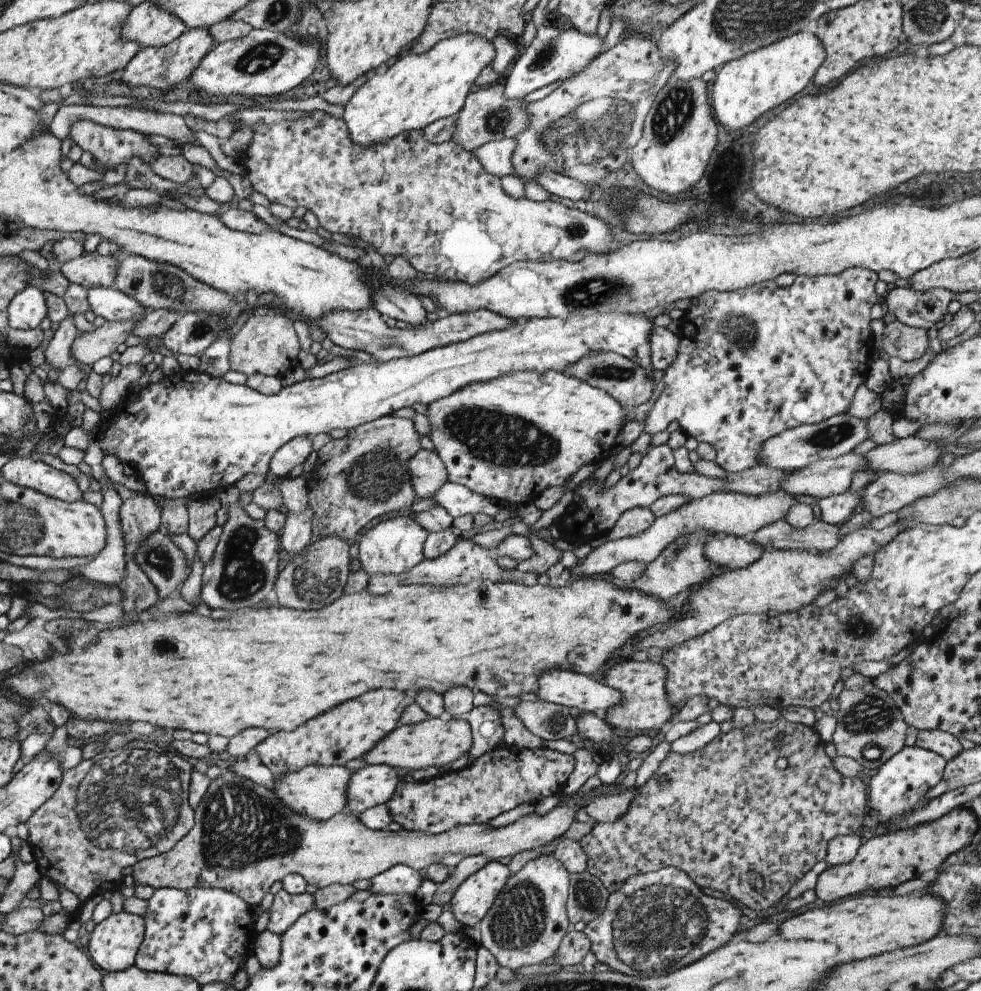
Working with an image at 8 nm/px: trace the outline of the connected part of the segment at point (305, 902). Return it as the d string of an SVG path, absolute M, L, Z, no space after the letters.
M284 888L274 896L274 902L270 908L270 920L267 930L282 936L296 920L299 920L306 912L316 909L316 900L309 893L300 896L288 894Z

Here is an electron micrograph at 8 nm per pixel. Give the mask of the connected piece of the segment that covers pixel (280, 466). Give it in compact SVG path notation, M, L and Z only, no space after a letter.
M298 436L278 448L278 451L271 458L269 471L278 479L289 477L290 471L295 466L303 464L313 452L311 439L306 436Z

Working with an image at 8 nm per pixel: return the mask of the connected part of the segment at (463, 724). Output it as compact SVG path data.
M431 717L414 725L399 725L384 740L380 740L364 758L367 765L387 765L403 772L427 768L441 768L452 764L463 754L470 754L474 744L471 725L466 718Z

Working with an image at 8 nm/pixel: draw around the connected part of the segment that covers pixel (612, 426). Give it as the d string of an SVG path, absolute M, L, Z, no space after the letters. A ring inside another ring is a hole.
M510 372L508 376L498 376L496 380L490 382L468 384L465 388L460 388L458 392L454 392L450 397L442 398L428 405L428 421L430 422L430 439L433 439L435 452L442 460L442 464L446 466L447 481L466 486L470 492L481 494L490 498L496 499L501 508L506 509L522 509L528 502L536 499L543 490L553 486L563 486L578 470L589 464L590 462L598 462L601 459L608 458L613 454L616 447L615 440L625 424L630 410L624 408L618 400L615 400L608 392L600 388L594 388L593 385L585 384L578 378L573 378L565 372L550 372L544 374L540 372Z

